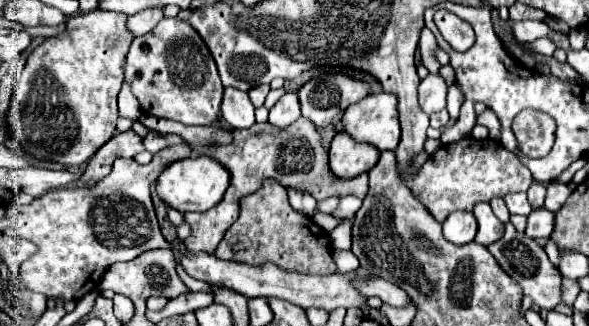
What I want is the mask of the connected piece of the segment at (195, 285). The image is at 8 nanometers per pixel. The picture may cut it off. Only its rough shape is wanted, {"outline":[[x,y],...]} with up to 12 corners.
{"outline":[[181,264],[176,271],[181,280],[193,292],[206,291],[214,295],[208,283],[190,277]]}

